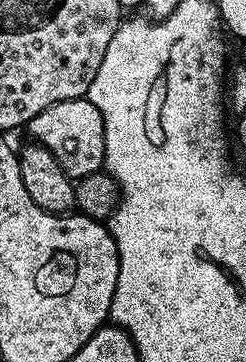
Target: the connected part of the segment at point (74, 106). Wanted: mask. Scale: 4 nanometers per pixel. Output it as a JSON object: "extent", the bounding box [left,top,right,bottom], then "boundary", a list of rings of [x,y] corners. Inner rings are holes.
{"extent":[26,96,104,180],"boundary":[[[87,96],[74,100],[62,100],[58,104],[50,104],[50,108],[42,108],[34,120],[26,127],[31,141],[38,142],[50,152],[54,152],[54,160],[62,164],[69,178],[79,180],[94,172],[104,170],[104,125],[98,108]]]}

